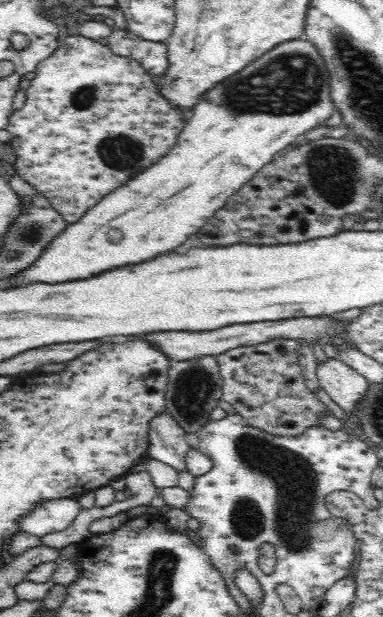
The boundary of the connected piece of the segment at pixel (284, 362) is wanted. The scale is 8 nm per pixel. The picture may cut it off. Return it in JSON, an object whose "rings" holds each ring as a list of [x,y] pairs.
{"rings":[[[272,338],[251,345],[238,345],[238,348],[214,355],[222,379],[222,401],[226,400],[234,410],[238,410],[248,424],[274,435],[297,435],[310,425],[320,425],[317,414],[330,409],[303,386],[296,349],[297,344],[292,339]]]}

